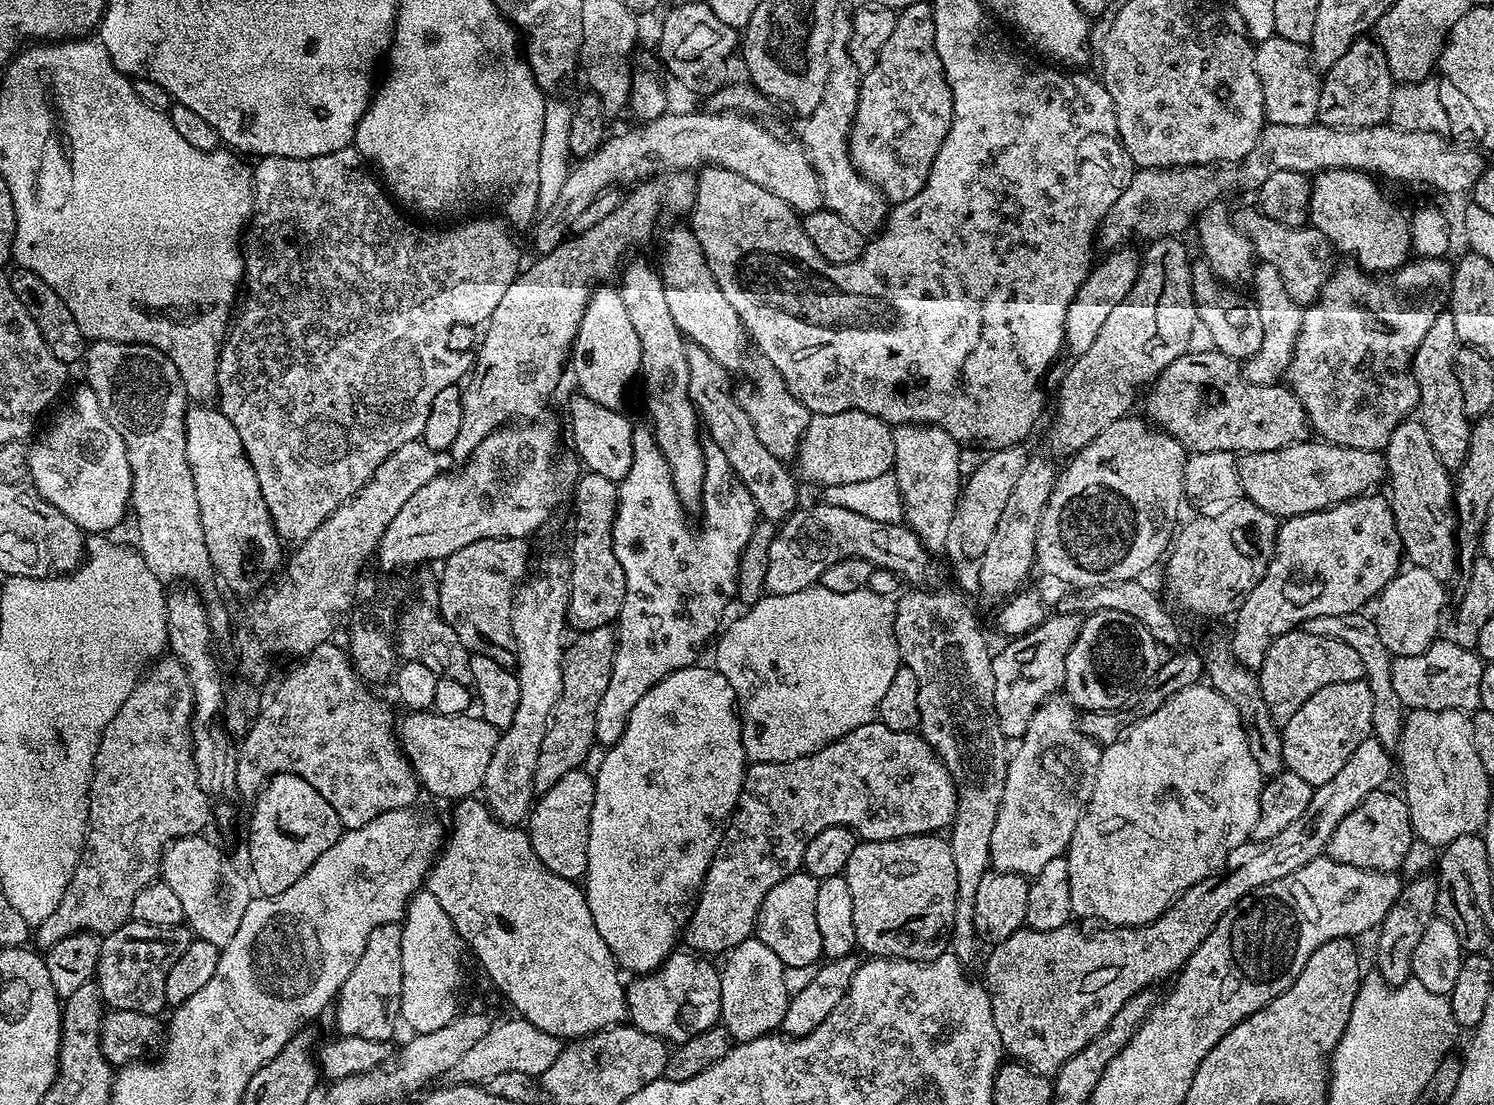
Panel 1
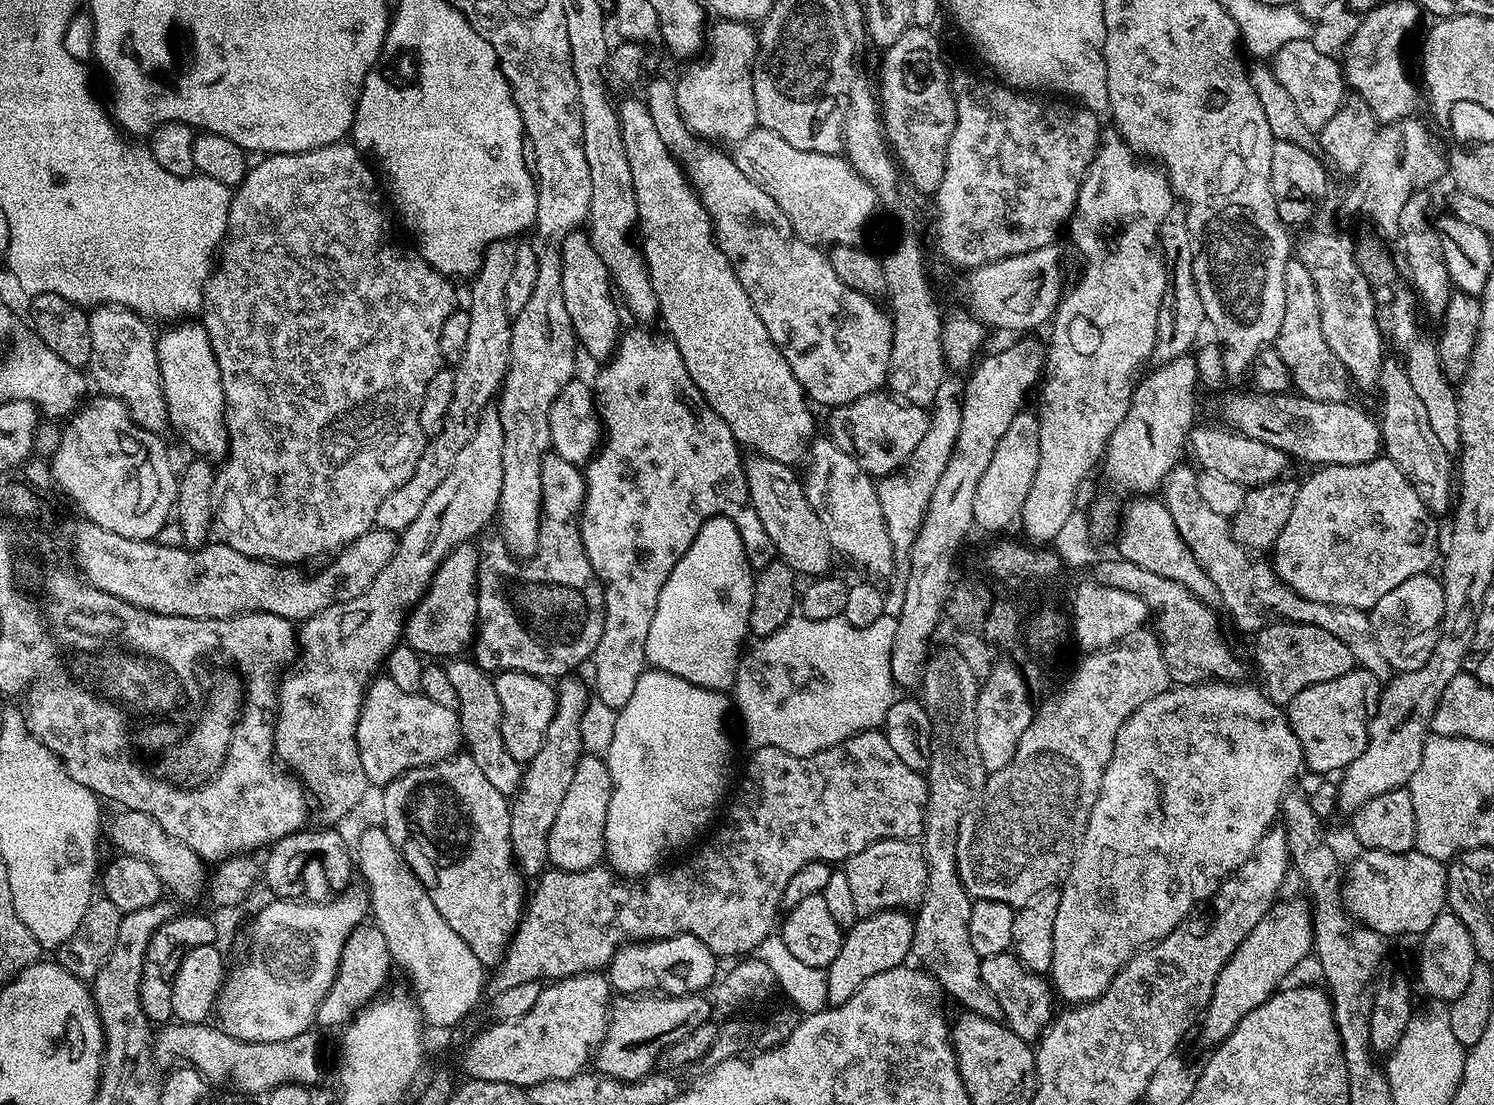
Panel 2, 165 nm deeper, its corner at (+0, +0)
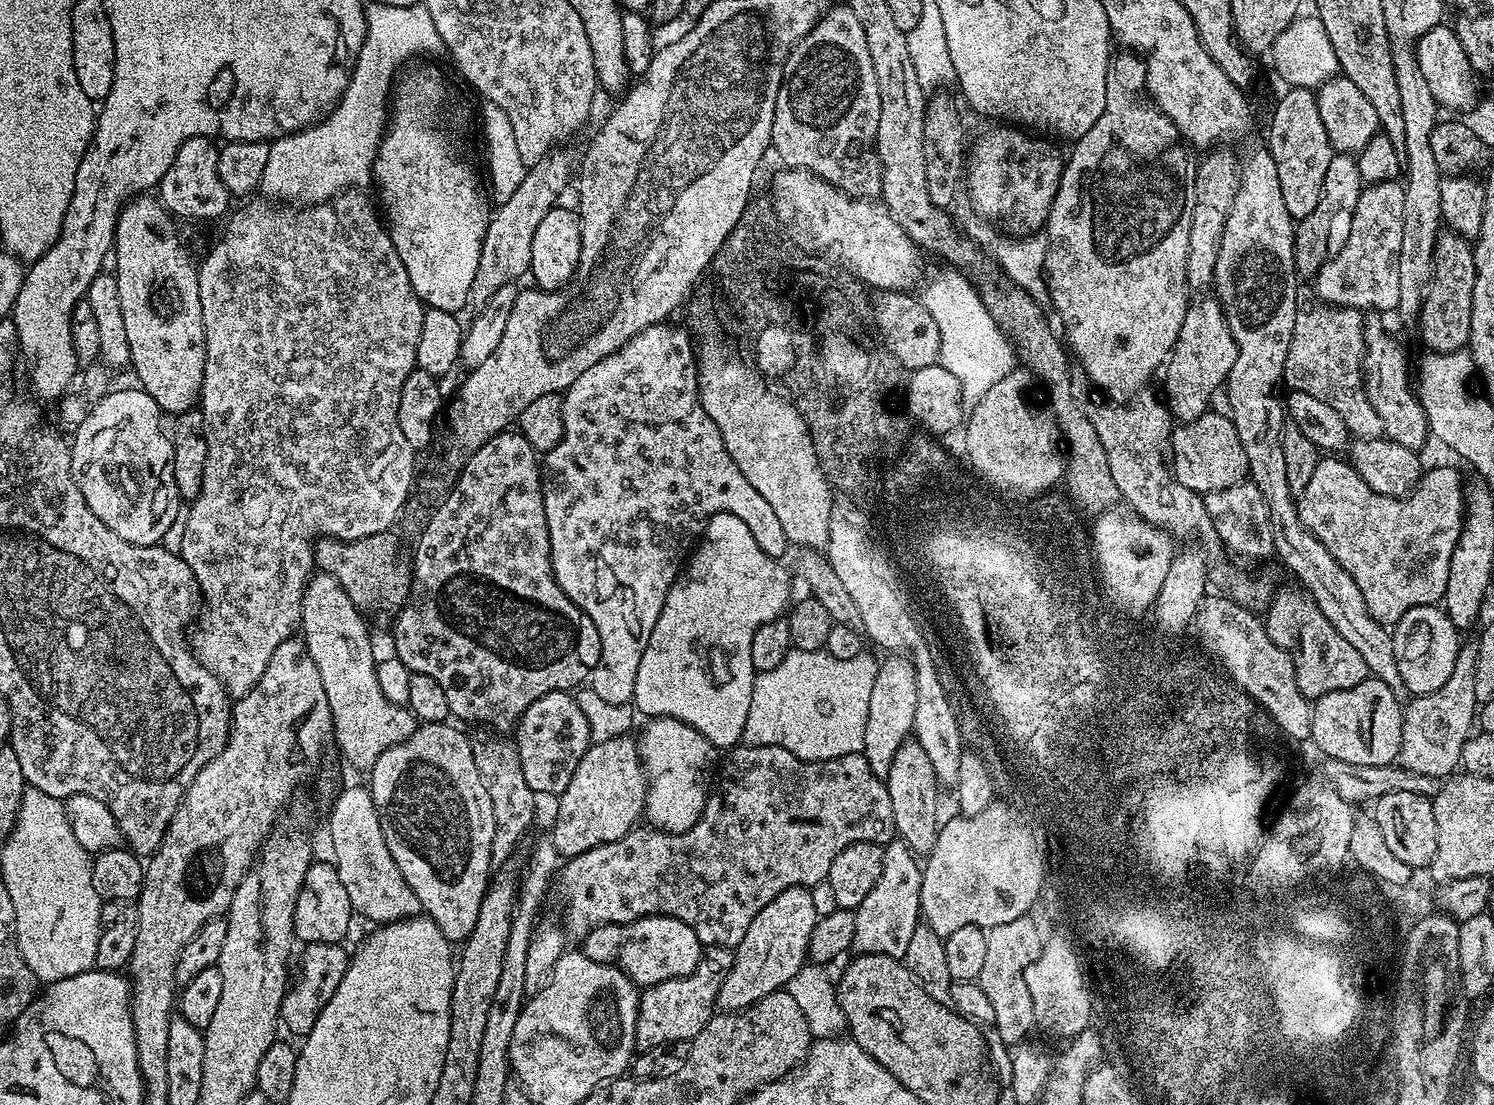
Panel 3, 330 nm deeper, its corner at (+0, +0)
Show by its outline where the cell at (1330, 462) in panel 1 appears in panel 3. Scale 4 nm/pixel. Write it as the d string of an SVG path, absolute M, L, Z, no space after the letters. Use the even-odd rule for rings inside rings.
M1215 410L1205 412L1197 420L1181 423L1173 431L1170 467L1179 484L1201 494L1229 488L1248 476L1248 459L1238 438L1238 430L1231 418L1227 415L1219 416Z

